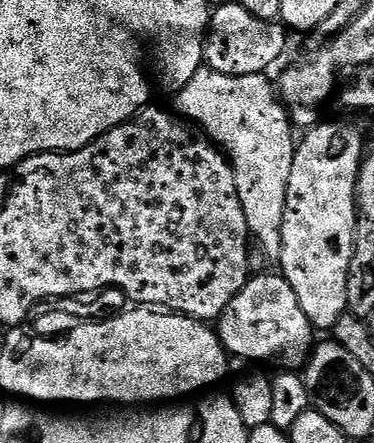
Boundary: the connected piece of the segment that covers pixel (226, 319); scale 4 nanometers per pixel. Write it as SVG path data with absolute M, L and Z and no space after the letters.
M277 271L250 276L239 295L235 295L222 311L220 325L219 336L226 354L250 363L274 361L281 365L277 367L301 367L309 360L315 345L313 324L307 319L303 307L299 307L291 283L287 283L287 279Z

